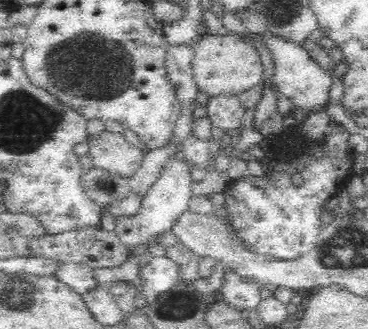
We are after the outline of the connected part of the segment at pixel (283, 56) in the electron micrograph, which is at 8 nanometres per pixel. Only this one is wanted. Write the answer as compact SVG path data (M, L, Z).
M258 31L262 42L272 57L272 81L277 85L277 89L290 98L295 105L295 111L300 117L307 117L311 112L321 109L326 103L332 80L329 71L320 67L308 53L302 43L292 39L286 39L273 31Z

